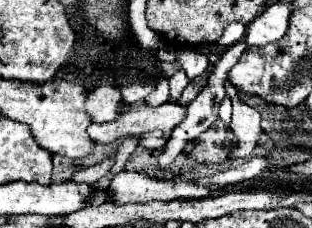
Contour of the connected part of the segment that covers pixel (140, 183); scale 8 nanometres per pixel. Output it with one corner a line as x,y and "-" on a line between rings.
122,170
114,174
110,186
110,202
112,204
130,204
130,202
150,202
150,200
199,199
220,192
220,188
202,188
194,186
192,182
178,180
174,182
160,182
152,180
138,172

